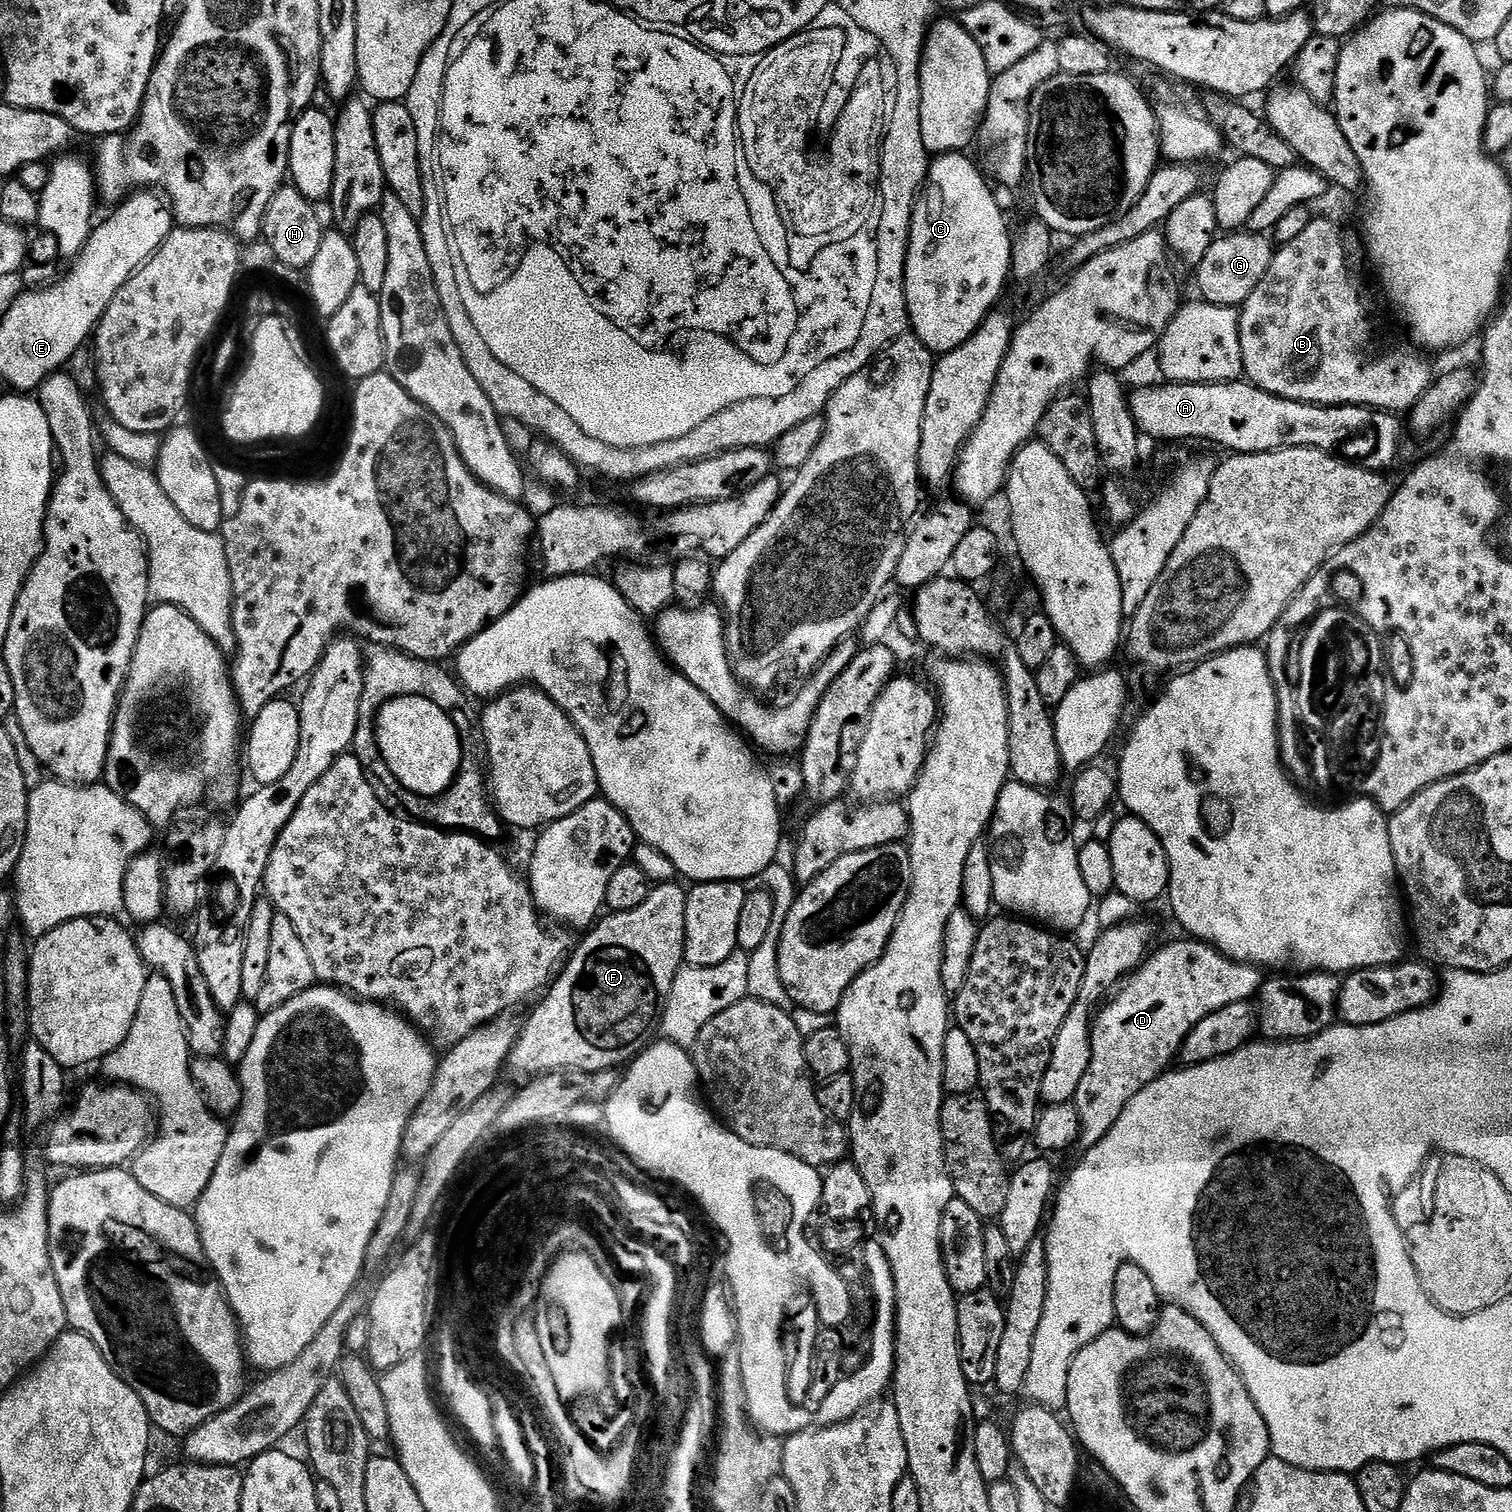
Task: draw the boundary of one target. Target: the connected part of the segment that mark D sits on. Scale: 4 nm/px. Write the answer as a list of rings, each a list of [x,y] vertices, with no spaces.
[[[1183,939],[1153,951],[1095,1013],[1092,1057],[1082,1082],[1078,1082],[1074,1101],[1080,1119],[1081,1149],[1102,1142],[1130,1098],[1169,1071],[1168,1063],[1179,1057],[1182,1042],[1202,1018],[1222,1010],[1222,1006],[1251,1001],[1266,979],[1255,964],[1232,960],[1201,940]]]

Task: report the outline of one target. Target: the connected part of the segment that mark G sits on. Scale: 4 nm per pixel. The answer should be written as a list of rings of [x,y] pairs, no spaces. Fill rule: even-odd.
[[[1236,230],[1213,239],[1210,250],[1206,250],[1206,254],[1194,268],[1196,288],[1200,291],[1199,299],[1205,304],[1235,309],[1239,309],[1240,304],[1247,305],[1257,295],[1256,287],[1265,283],[1273,255],[1273,237],[1263,232]]]

